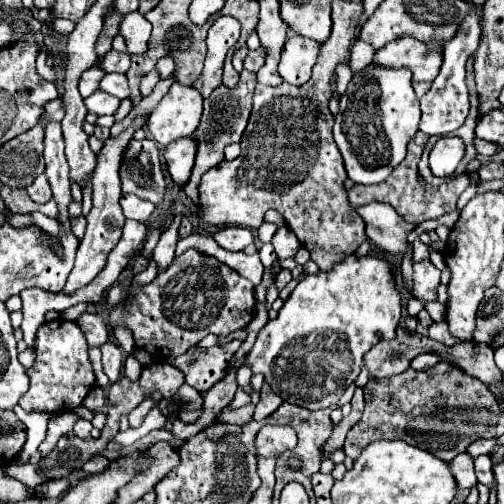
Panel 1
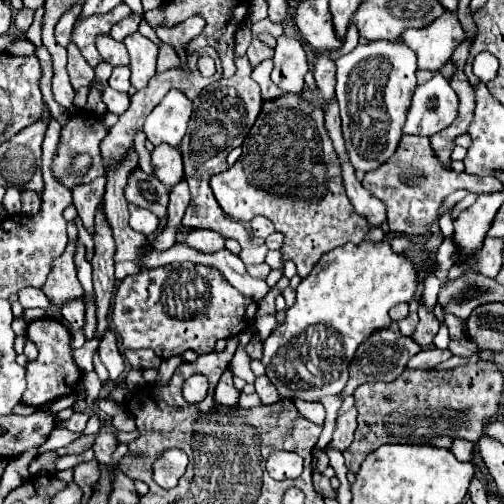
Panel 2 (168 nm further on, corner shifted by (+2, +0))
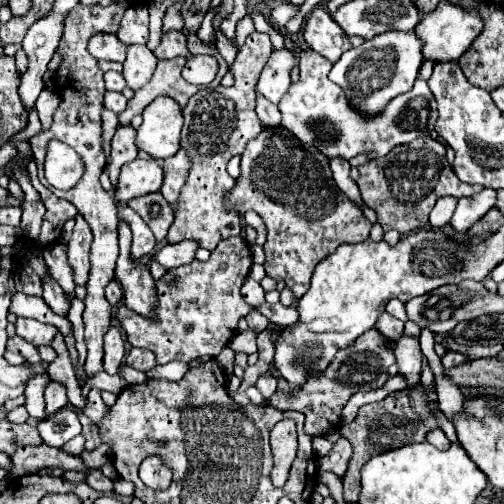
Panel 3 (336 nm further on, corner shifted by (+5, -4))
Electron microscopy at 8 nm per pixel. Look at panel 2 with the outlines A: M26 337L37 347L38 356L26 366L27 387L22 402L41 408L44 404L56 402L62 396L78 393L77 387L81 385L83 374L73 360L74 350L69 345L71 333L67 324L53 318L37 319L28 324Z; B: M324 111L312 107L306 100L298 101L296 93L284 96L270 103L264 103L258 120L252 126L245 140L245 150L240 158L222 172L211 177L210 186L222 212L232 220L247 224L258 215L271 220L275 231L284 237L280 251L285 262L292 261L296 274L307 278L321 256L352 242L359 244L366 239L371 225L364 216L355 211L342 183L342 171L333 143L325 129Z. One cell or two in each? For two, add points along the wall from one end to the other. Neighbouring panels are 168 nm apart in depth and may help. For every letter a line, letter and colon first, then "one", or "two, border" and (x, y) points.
A: one
B: one

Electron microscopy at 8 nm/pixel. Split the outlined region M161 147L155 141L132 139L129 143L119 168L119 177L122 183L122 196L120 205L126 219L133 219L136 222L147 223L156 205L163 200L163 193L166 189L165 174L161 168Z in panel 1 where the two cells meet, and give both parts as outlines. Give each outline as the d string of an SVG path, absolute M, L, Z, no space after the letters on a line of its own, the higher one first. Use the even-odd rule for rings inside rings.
M132 139L119 168L122 193L130 193L158 205L166 189L165 174L161 168L161 147L155 141Z
M122 193L119 202L126 219L133 219L136 222L147 223L152 212L156 210L156 205L153 205L153 203L130 193Z

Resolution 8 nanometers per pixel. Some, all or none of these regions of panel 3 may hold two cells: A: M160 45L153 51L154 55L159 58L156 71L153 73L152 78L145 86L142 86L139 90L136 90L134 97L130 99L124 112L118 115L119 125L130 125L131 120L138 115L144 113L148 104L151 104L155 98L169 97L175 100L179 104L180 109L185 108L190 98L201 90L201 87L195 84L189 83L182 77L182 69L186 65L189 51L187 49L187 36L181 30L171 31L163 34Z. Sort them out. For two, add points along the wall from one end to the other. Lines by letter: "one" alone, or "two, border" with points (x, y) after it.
A: two, border (186, 57), (179, 55), (159, 59)

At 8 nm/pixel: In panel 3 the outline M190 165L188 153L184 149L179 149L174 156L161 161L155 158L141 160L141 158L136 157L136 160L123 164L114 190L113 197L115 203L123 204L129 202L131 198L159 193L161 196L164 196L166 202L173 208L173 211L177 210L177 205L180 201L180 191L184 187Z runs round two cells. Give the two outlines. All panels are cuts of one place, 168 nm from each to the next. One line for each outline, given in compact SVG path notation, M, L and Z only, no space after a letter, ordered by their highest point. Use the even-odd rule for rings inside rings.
M179 149L174 156L161 160L160 165L164 169L164 182L159 194L164 196L166 202L175 211L180 201L180 191L184 187L191 165L188 153L184 149Z
M136 157L136 160L123 164L114 190L115 203L123 204L131 198L159 193L163 182L164 169L158 159L141 160Z

